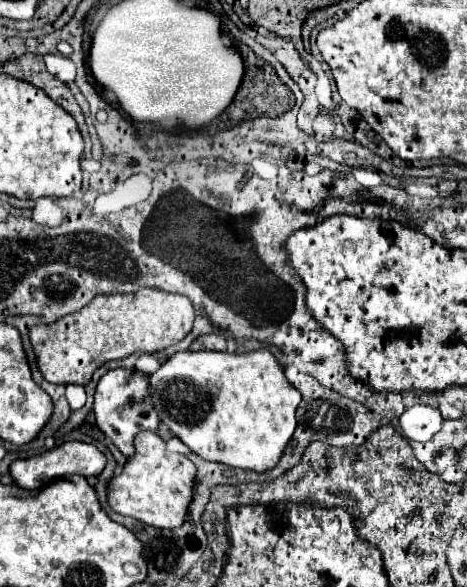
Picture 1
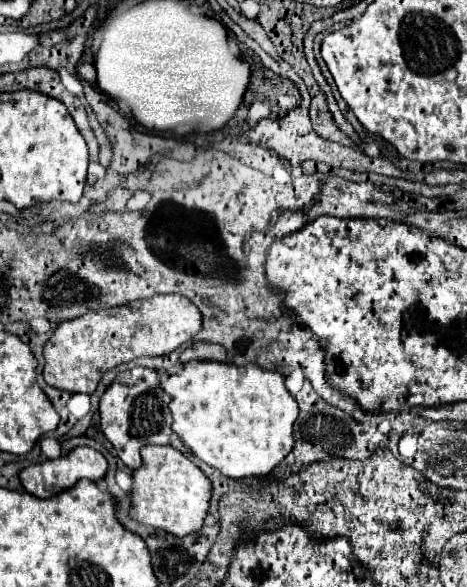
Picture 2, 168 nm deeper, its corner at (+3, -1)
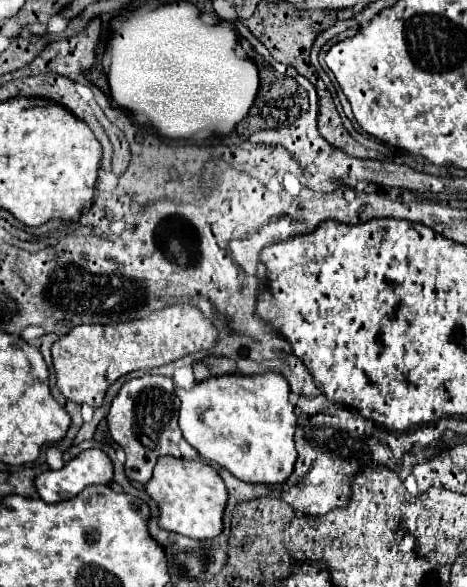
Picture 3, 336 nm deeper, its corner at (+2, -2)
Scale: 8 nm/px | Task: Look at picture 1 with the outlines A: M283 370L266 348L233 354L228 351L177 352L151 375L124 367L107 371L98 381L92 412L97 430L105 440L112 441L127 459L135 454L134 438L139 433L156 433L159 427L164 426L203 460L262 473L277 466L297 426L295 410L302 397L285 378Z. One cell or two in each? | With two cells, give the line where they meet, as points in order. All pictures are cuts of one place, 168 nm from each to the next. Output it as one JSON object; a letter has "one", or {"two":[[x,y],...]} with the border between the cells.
{"A":{"two":[[149,375],[147,380],[149,382],[152,406],[163,425]]}}

